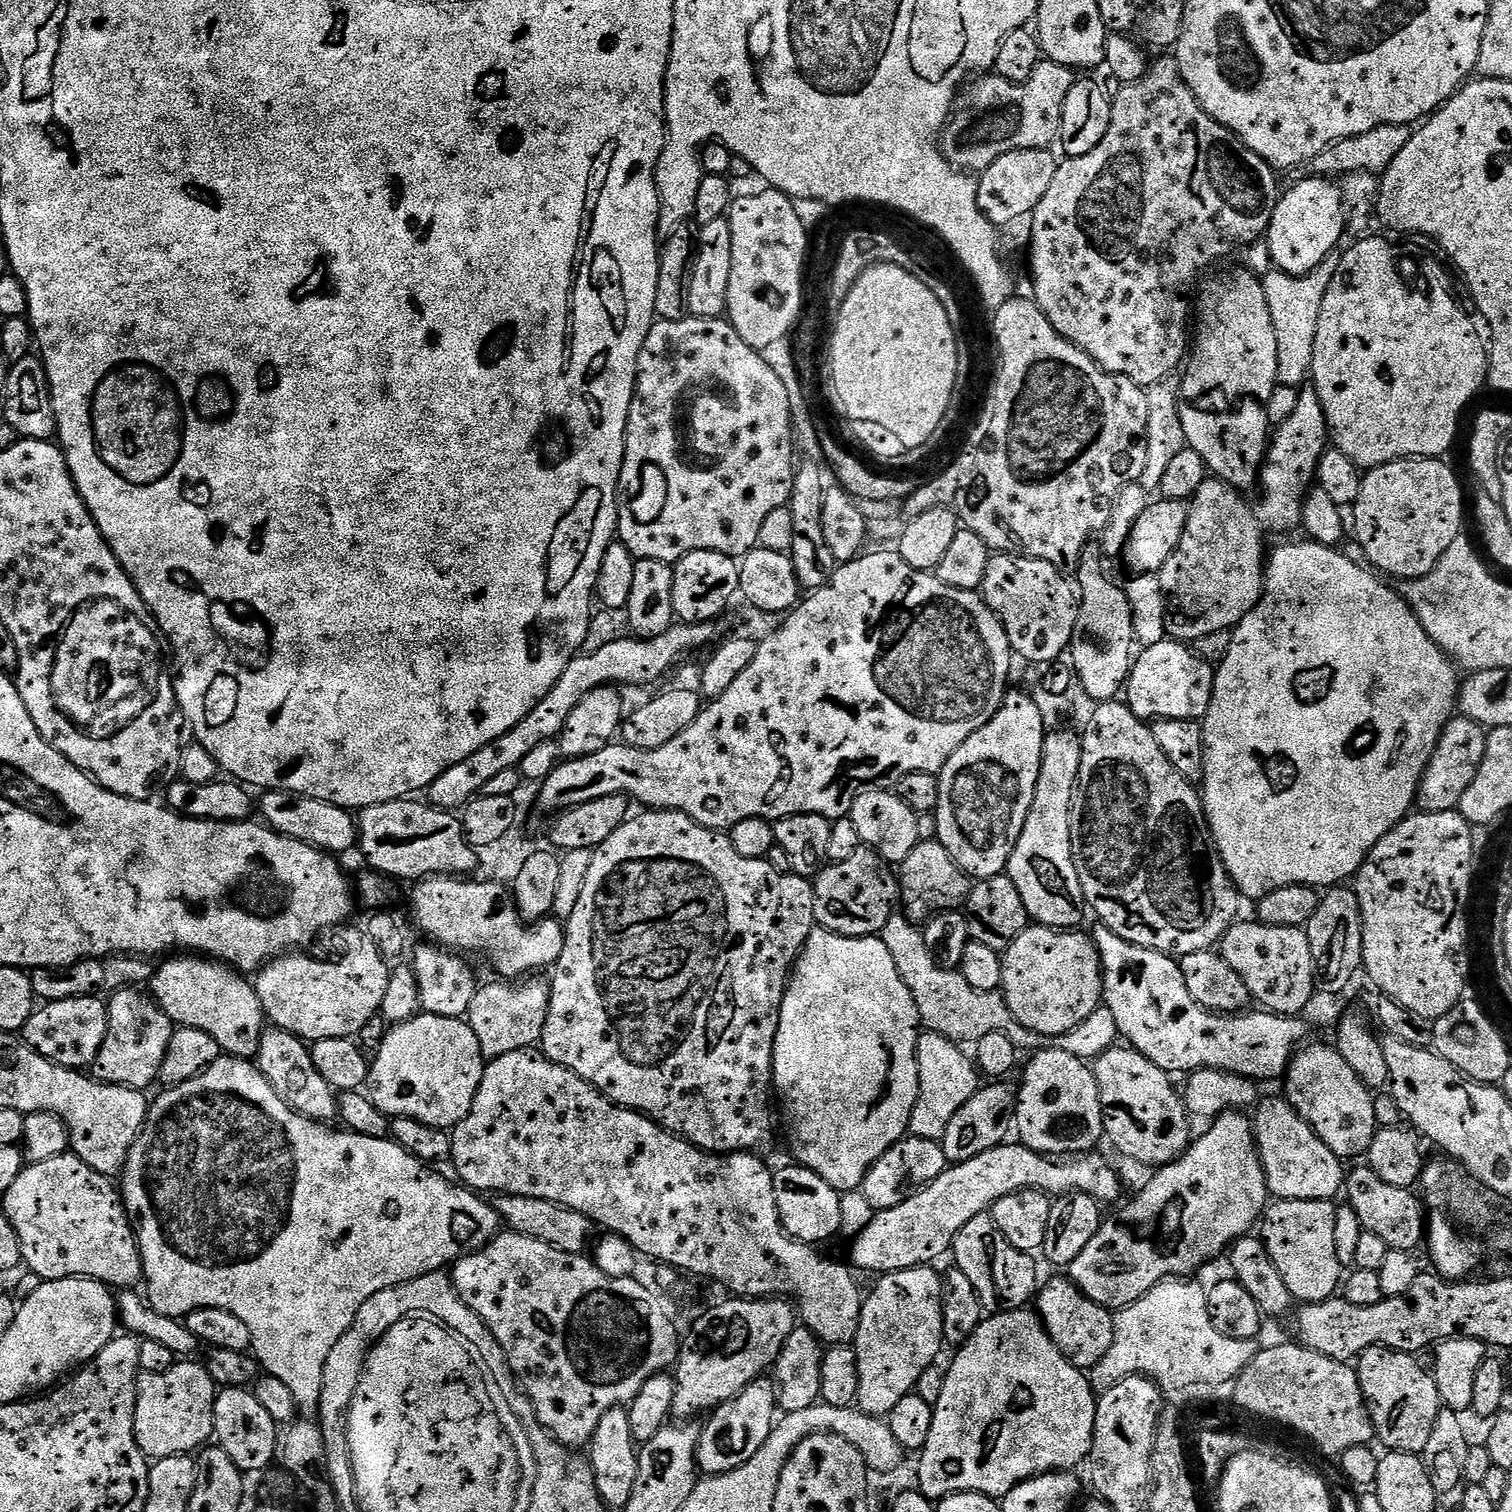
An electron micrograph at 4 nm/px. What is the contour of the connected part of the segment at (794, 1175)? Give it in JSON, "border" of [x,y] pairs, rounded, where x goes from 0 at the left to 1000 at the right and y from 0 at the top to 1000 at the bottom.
{"border":[[[523,771],[524,772],[513,772],[511,781],[512,782],[512,795],[515,795],[515,803],[516,810],[519,815],[525,820],[530,823],[542,824],[544,820],[550,817],[555,818],[557,811],[557,795],[556,789],[549,784],[538,774]]]}

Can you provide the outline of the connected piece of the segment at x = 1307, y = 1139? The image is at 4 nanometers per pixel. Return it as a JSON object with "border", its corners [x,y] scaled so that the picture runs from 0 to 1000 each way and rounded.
{"border":[[[844,724],[839,728],[834,727],[830,733],[829,748],[831,750],[831,759],[833,761],[833,768],[837,776],[839,788],[844,794],[880,794],[883,794],[884,790],[887,790],[890,783],[890,772],[888,772],[887,765],[884,765],[874,753],[872,753],[865,743],[856,734],[853,728],[849,724]]]}

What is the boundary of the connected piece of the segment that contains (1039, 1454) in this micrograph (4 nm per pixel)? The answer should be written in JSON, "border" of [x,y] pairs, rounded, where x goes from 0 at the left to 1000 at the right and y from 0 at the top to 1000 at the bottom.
{"border":[[[683,866],[674,868],[659,868],[649,873],[647,880],[638,888],[634,890],[632,897],[630,903],[626,905],[626,917],[623,919],[623,923],[618,929],[618,941],[615,943],[615,951],[612,951],[612,956],[607,961],[608,965],[608,981],[607,985],[613,992],[621,993],[626,989],[630,989],[632,987],[648,987],[651,989],[663,991],[666,989],[671,983],[673,983],[677,979],[683,979],[685,976],[688,976],[690,974],[703,974],[711,972],[711,968],[714,968],[720,965],[722,960],[722,952],[724,951],[724,938],[725,937],[726,921],[724,920],[722,912],[718,909],[718,905],[711,905],[697,890],[694,882],[691,880],[687,870]]]}

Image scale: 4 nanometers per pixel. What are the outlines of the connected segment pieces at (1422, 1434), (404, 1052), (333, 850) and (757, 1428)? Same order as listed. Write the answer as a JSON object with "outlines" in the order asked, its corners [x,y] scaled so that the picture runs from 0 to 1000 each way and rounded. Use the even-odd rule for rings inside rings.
{"outlines":[[[[904,892],[898,897],[898,907],[902,927],[905,928],[905,935],[907,938],[907,946],[911,953],[913,952],[916,958],[922,960],[941,961],[943,954],[948,948],[949,938],[953,933],[952,923],[950,913],[944,904],[938,902],[933,894],[923,894],[921,892]]],[[[280,669],[256,681],[250,697],[243,707],[242,722],[247,732],[257,739],[271,738],[288,746],[298,747],[307,741],[308,737],[311,737],[321,703],[320,696],[309,674],[290,673]]],[[[177,522],[171,527],[171,537],[173,537],[174,544],[180,550],[187,553],[191,553],[197,557],[202,557],[208,561],[212,561],[218,565],[226,565],[236,560],[237,542],[231,535],[213,530],[210,528],[202,528],[194,524]]],[[[503,911],[496,914],[496,917],[491,919],[485,925],[474,930],[466,938],[468,940],[465,940],[460,960],[461,972],[466,976],[474,976],[496,967],[496,964],[504,959],[504,954],[509,951],[514,938],[515,919],[513,912]]]]}

